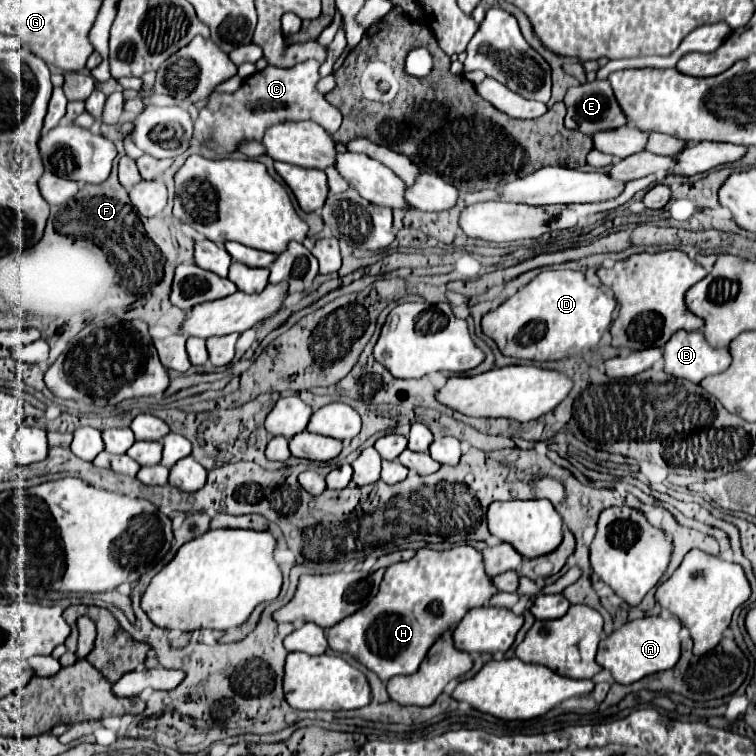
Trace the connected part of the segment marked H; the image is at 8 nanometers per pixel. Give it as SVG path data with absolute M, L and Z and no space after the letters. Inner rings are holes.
M468 544L443 552L421 548L407 560L385 570L383 584L371 604L327 628L331 650L357 658L365 668L375 672L383 682L399 674L417 672L427 650L471 608L483 606L499 590L483 570L481 552Z

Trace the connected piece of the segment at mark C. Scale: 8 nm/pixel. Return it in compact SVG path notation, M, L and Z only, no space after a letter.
M307 60L303 64L297 64L293 68L277 68L267 66L253 76L245 78L241 88L231 94L219 94L213 92L205 104L205 108L199 112L199 118L195 120L195 134L193 138L209 148L209 150L227 150L235 152L239 150L241 142L255 140L261 142L265 130L279 122L299 122L299 120L313 120L321 124L329 134L337 132L341 126L341 112L331 106L323 94L315 90L315 84L319 82L319 62Z

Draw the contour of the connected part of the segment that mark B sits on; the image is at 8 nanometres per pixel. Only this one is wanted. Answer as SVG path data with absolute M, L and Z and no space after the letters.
M699 330L675 332L663 346L665 372L689 382L699 382L705 376L719 374L729 368L729 348L711 348Z

